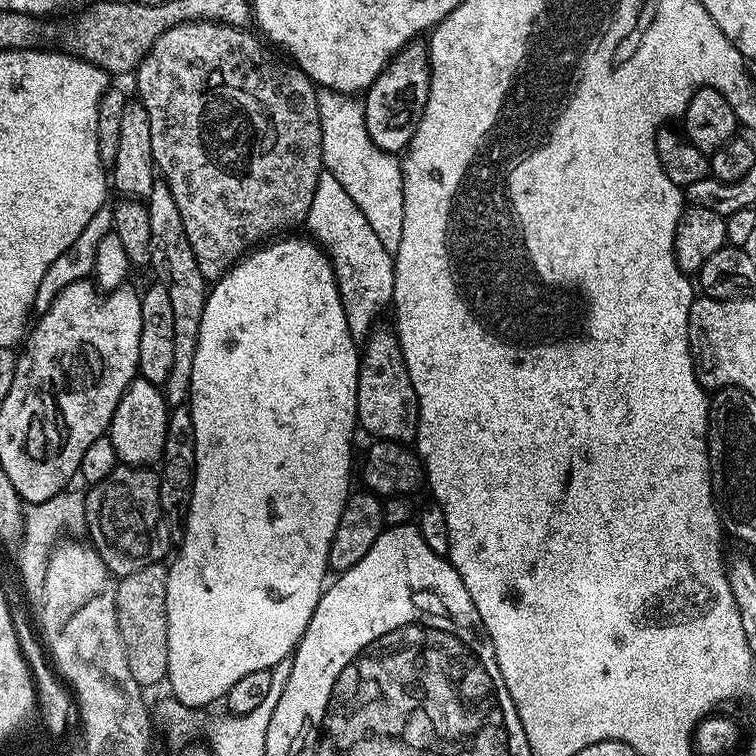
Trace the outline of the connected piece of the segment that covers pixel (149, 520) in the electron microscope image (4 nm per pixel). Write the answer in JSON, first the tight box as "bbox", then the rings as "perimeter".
{"bbox":[84,466,164,577],"perimeter":[[[118,466],[106,478],[87,489],[84,498],[84,523],[87,539],[113,577],[128,576],[147,564],[163,561],[164,540],[160,537],[162,513],[160,511],[160,482],[155,471],[144,466]]]}

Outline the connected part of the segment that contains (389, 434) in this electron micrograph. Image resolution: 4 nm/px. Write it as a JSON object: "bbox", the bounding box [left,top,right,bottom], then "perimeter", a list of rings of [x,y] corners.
{"bbox":[356,330,420,446],"perimeter":[[[376,330],[369,335],[367,340],[363,341],[356,414],[359,427],[363,431],[365,428],[372,438],[395,440],[401,446],[416,439],[420,407],[418,398],[414,394],[414,386],[410,382],[410,374],[406,370],[406,362],[402,358],[400,343],[396,340],[395,331],[379,332]]]}

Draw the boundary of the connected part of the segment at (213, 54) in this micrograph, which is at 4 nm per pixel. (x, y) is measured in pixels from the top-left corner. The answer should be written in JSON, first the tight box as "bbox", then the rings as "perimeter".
{"bbox":[134,20,324,282],"perimeter":[[[190,20],[174,25],[157,37],[134,71],[136,92],[140,95],[137,96],[138,102],[150,118],[150,150],[155,171],[164,175],[161,176],[163,183],[167,184],[178,206],[190,250],[194,250],[194,258],[198,262],[198,270],[208,282],[219,280],[253,246],[295,229],[292,228],[295,224],[303,225],[308,219],[310,202],[314,202],[314,190],[324,168],[317,85],[295,63],[287,59],[279,60],[275,51],[267,52],[250,33],[244,31],[248,30],[230,24],[217,24],[214,20]]]}

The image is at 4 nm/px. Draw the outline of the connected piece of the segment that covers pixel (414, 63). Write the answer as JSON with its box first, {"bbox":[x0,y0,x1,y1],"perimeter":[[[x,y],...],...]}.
{"bbox":[362,42,429,154],"perimeter":[[[413,42],[392,57],[392,61],[380,71],[380,76],[372,87],[367,89],[362,100],[366,130],[383,152],[400,154],[407,149],[424,113],[429,86],[427,47],[423,43]]]}

